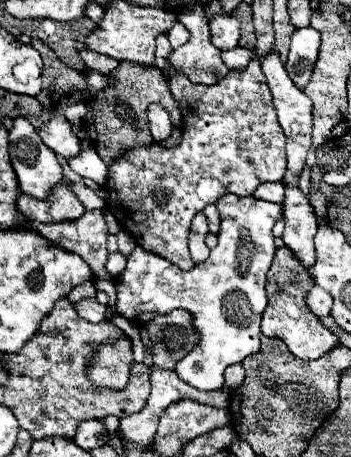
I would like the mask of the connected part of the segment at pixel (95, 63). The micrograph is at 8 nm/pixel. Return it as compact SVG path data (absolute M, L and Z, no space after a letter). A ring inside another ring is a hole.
M82 50L80 56L86 62L86 66L90 70L96 70L96 72L110 74L118 66L118 60L114 60L110 56L104 56L104 54L98 54L98 52L92 52L92 50Z

